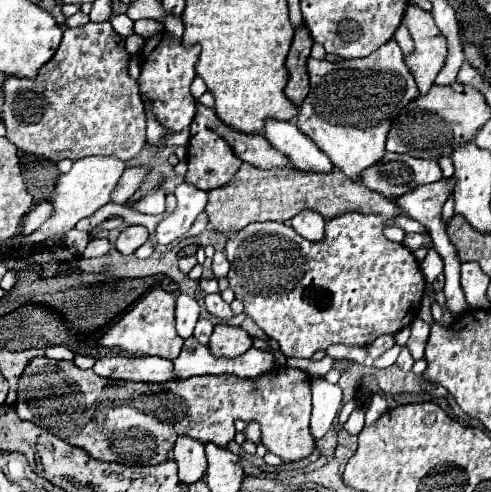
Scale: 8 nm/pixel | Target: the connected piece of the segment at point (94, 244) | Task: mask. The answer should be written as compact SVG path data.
M106 238L90 240L84 252L81 254L83 258L100 257L111 249L111 244Z

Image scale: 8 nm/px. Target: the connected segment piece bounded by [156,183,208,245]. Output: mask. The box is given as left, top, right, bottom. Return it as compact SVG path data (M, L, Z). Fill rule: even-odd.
M188 183L178 185L174 195L178 199L176 211L166 215L156 229L156 241L162 245L168 245L174 239L182 237L184 233L188 233L188 229L192 227L196 217L204 211L206 199L208 199L206 191L196 189L194 185L188 185Z

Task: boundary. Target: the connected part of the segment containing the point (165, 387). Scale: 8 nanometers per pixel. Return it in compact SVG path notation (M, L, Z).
M34 357L28 367L24 369L24 373L20 375L20 381L18 381L18 401L38 401L38 405L52 405L54 411L72 411L72 433L68 435L80 435L82 441L78 447L82 447L84 451L88 453L102 453L102 455L134 455L134 465L158 465L162 461L166 461L166 455L168 451L172 449L178 433L184 433L192 439L198 439L202 443L216 443L218 447L226 447L228 441L234 439L234 421L240 419L246 422L257 421L260 423L262 430L262 443L267 447L268 451L284 459L286 463L292 463L292 461L302 461L306 459L312 451L314 451L314 437L310 433L310 411L312 411L312 403L310 403L310 377L306 371L300 371L300 369L292 369L292 367L280 367L276 371L268 371L268 373L262 373L254 379L238 379L236 375L196 375L196 377L190 377L190 379L178 379L178 381L172 381L172 383L132 383L132 381L112 381L112 379L102 379L98 377L92 369L80 369L76 367L72 361L52 361L48 357Z

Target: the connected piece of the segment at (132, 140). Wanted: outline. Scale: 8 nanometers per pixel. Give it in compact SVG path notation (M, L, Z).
M110 21L86 23L76 29L66 29L62 43L50 63L34 79L16 75L6 77L2 85L2 123L6 125L6 139L22 153L30 153L48 161L72 159L78 161L88 155L116 155L120 159L134 159L146 145L146 113L140 99L138 83L128 75L130 53L124 39L114 31Z

